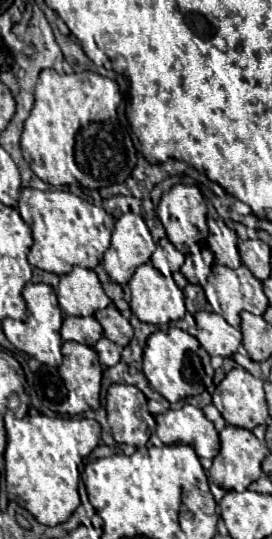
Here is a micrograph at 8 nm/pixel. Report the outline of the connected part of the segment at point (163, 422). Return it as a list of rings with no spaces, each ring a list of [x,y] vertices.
[[[192,404],[156,414],[156,436],[164,444],[180,442],[192,446],[198,458],[212,460],[220,452],[220,440],[214,424]]]

